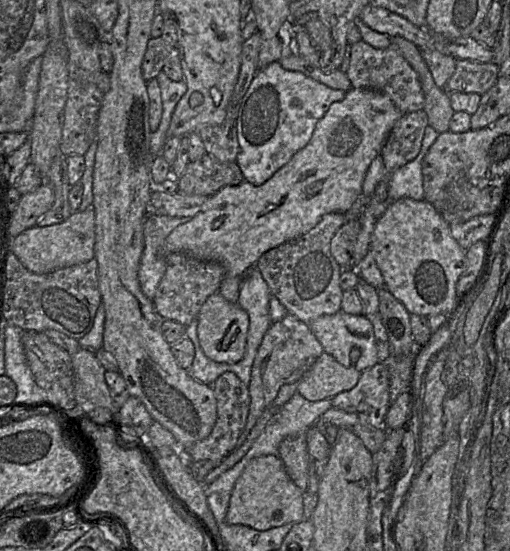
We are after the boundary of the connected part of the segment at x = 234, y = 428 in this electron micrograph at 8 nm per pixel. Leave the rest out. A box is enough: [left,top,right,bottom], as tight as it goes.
[180,372,250,463]

